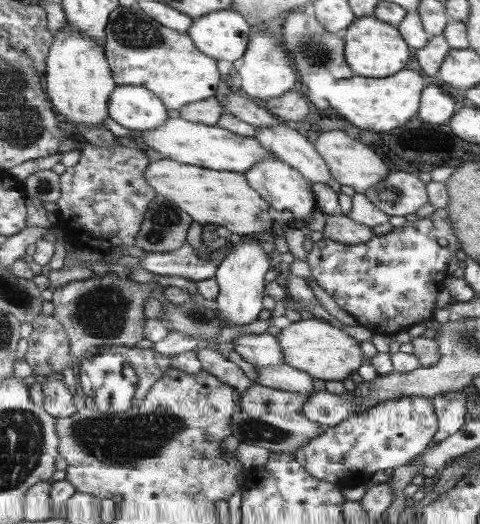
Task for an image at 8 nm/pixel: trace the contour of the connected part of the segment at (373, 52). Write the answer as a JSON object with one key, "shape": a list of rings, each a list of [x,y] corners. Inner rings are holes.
{"shape":[[[376,16],[356,18],[345,32],[346,58],[353,67],[355,76],[384,78],[391,77],[405,69],[409,63],[411,46],[405,41],[404,35],[397,26],[380,21]]]}

